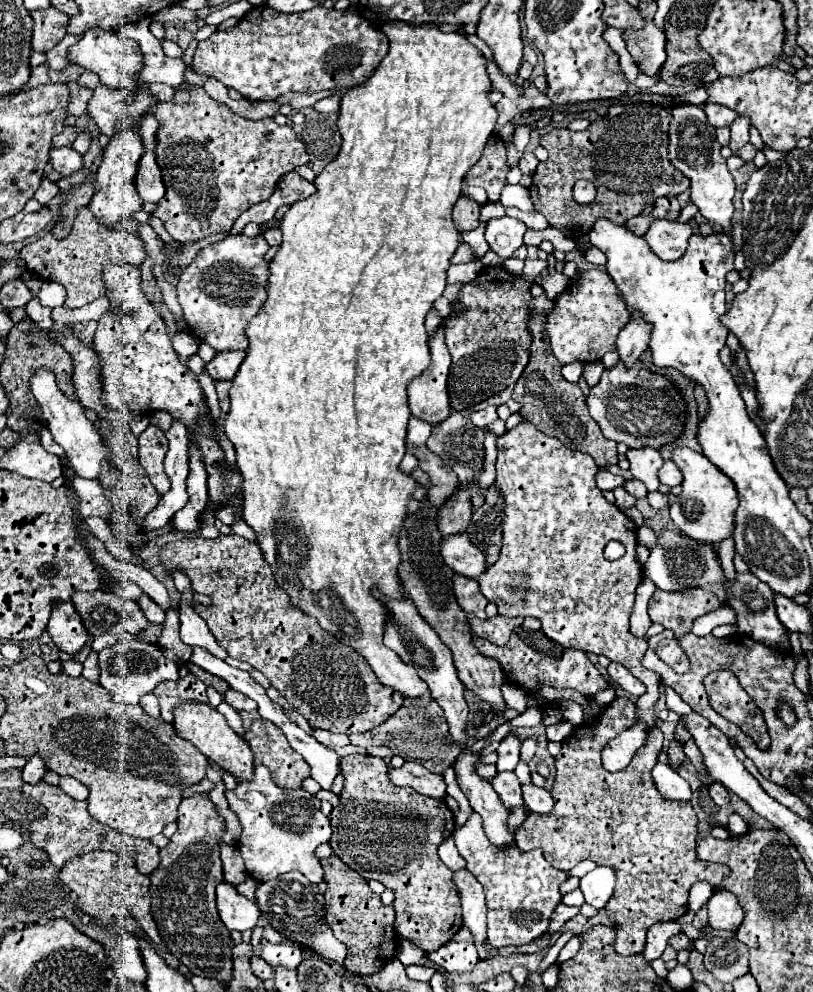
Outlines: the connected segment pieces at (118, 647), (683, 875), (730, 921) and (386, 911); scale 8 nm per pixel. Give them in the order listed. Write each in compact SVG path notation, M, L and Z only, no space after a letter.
M116 641L116 645L106 647L98 655L100 665L100 685L112 693L114 701L118 703L138 703L142 695L150 693L160 681L176 681L178 675L178 663L166 659L158 645L148 643L134 643L134 641Z
M618 697L610 703L598 719L590 723L582 723L576 727L564 741L556 759L556 779L552 785L552 811L538 815L530 813L526 821L516 829L516 845L522 851L542 849L546 861L560 871L572 869L576 863L590 859L596 865L608 865L616 871L616 889L612 899L606 903L606 915L610 917L616 931L616 953L618 955L638 955L646 945L646 931L660 921L680 919L688 911L688 891L696 881L708 881L716 887L722 879L728 877L728 867L720 863L704 863L696 859L696 833L698 819L688 801L670 801L660 795L650 775L652 767L658 761L658 753L662 749L662 731L658 727L648 729L648 739L644 747L640 747L626 769L618 773L610 773L600 763L602 747L614 739L624 729L638 723L636 705L628 697Z
M716 891L708 901L708 925L712 929L736 931L744 919L744 909L740 907L736 895L730 891Z
M330 855L328 859L320 861L324 869L324 881L328 885L326 889L326 923L334 931L334 937L342 941L348 949L346 955L346 969L352 973L360 975L372 975L376 961L388 963L396 957L396 947L398 947L398 935L394 931L394 909L384 907L380 897L372 893L368 883L352 871L344 861L336 855Z

